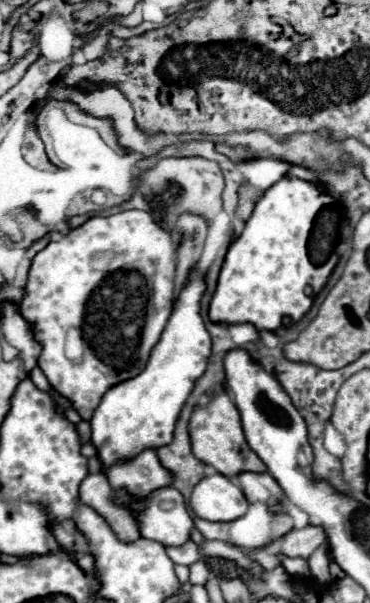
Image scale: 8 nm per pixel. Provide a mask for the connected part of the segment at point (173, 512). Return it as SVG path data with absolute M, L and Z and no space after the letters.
M161 487L151 491L145 497L133 497L127 489L117 489L113 493L113 503L135 511L135 521L139 525L139 533L141 537L153 539L153 541L163 541L163 545L173 547L173 545L183 545L189 537L191 537L191 529L193 529L193 519L187 513L183 495L177 489L171 487Z

